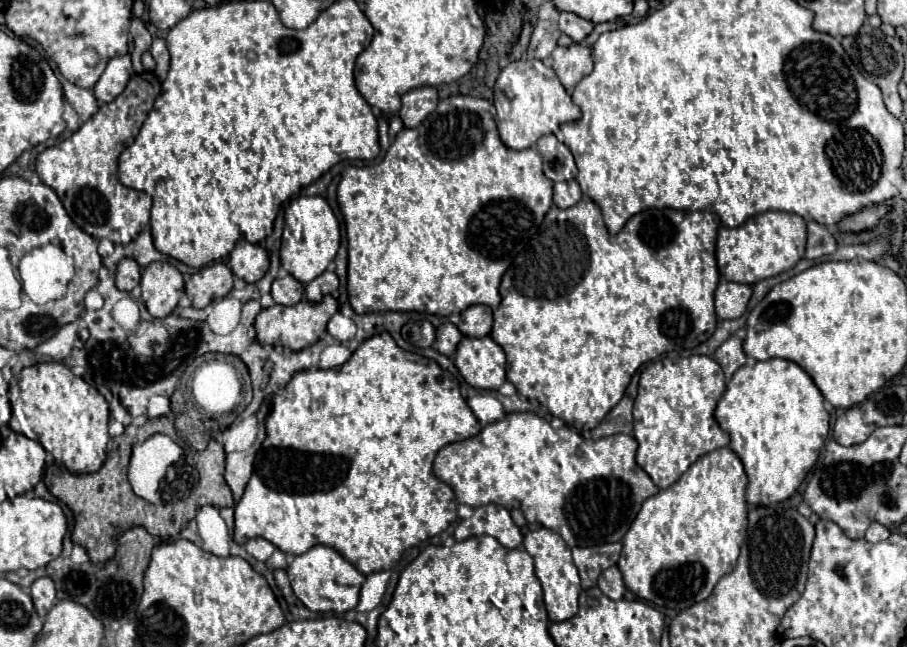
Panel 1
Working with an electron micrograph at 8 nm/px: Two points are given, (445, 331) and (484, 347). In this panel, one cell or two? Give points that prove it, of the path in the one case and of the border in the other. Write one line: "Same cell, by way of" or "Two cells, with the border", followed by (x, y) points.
Two cells, with the border (452, 358), (454, 357), (455, 352), (457, 351), (457, 346), (459, 345), (459, 342), (461, 342), (464, 336)

